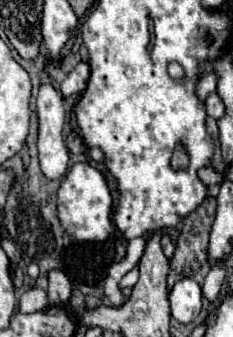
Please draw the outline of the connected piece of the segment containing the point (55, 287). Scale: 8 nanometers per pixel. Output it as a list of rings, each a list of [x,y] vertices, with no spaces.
[[[60,269],[48,273],[48,301],[50,303],[68,303],[70,299],[70,281]]]

